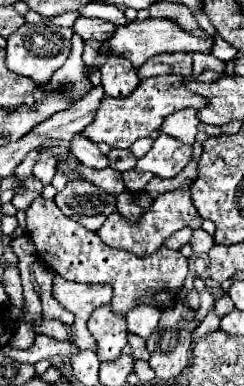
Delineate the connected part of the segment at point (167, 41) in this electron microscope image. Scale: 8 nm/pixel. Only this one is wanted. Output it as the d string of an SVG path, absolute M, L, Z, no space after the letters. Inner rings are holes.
M151 17L145 21L133 21L123 27L117 27L115 35L109 39L109 47L95 59L95 63L91 67L87 67L87 73L91 73L93 69L99 69L105 63L107 55L111 55L111 53L127 57L135 65L135 69L139 69L147 59L151 59L159 53L193 53L193 51L211 53L211 49L213 49L213 35L195 37L195 33L183 33L183 29L179 29L179 25L175 25L173 21L163 21L163 19Z

